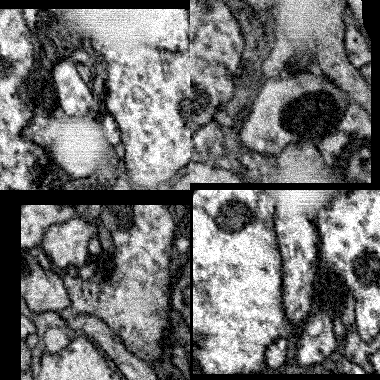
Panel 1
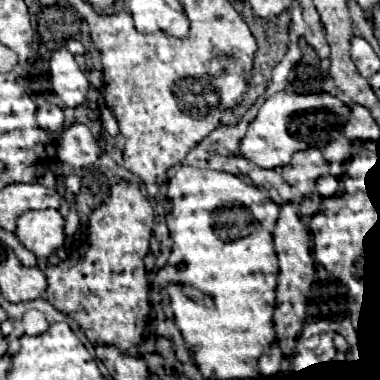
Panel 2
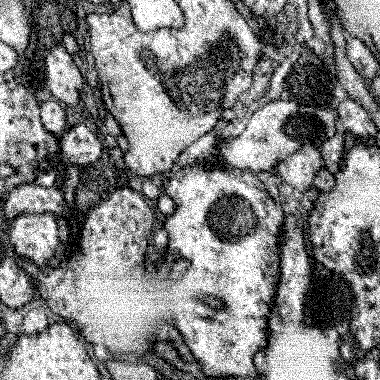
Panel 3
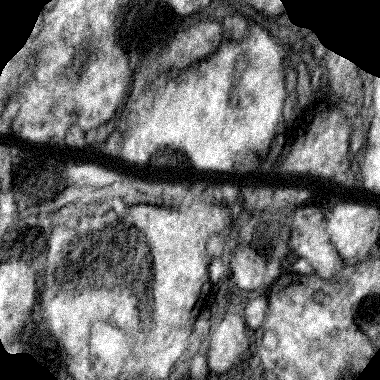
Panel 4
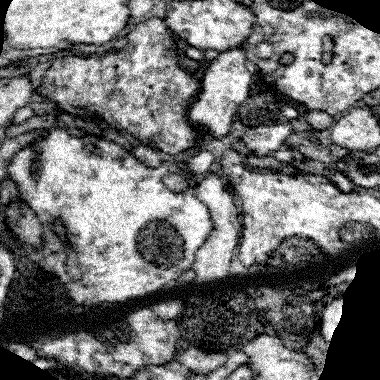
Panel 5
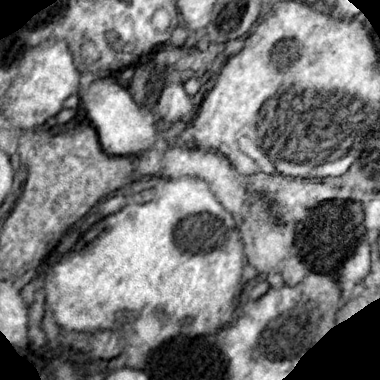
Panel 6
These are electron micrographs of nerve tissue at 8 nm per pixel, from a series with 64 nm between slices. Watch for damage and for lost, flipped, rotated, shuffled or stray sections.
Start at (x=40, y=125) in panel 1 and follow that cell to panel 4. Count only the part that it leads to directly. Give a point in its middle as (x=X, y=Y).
(x=255, y=310)

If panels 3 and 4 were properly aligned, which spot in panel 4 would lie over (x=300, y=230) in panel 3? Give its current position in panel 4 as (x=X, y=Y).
(x=124, y=111)

